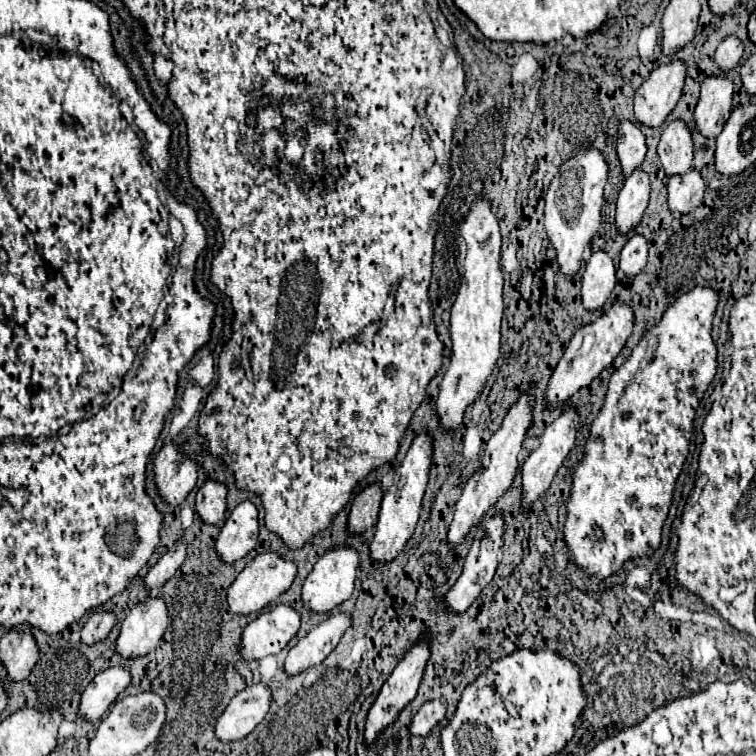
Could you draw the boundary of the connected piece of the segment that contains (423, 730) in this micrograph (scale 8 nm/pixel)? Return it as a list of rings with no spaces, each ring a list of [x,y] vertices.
[[[425,702],[417,710],[417,714],[413,716],[411,726],[409,726],[409,732],[413,736],[427,736],[431,732],[431,728],[441,722],[441,718],[445,718],[445,706],[443,704]]]

